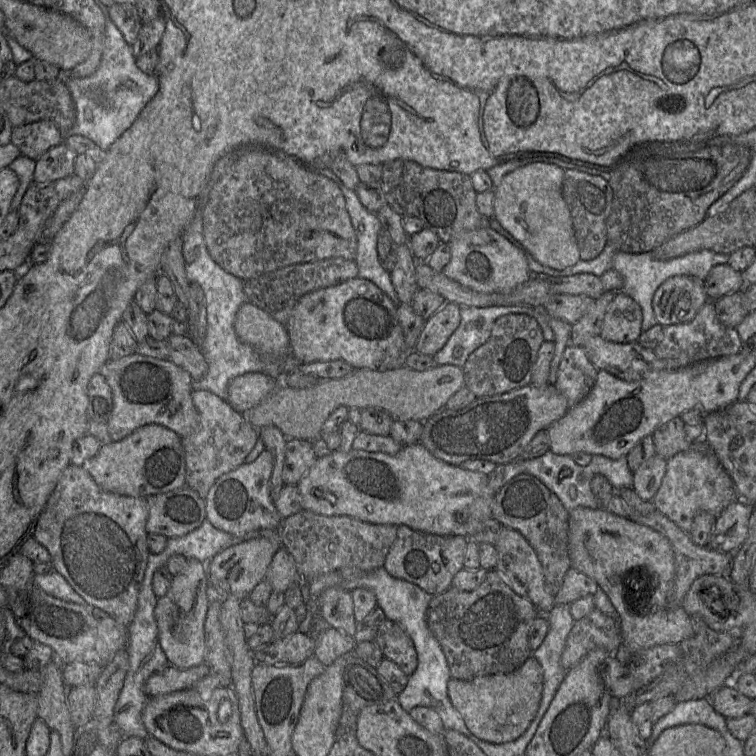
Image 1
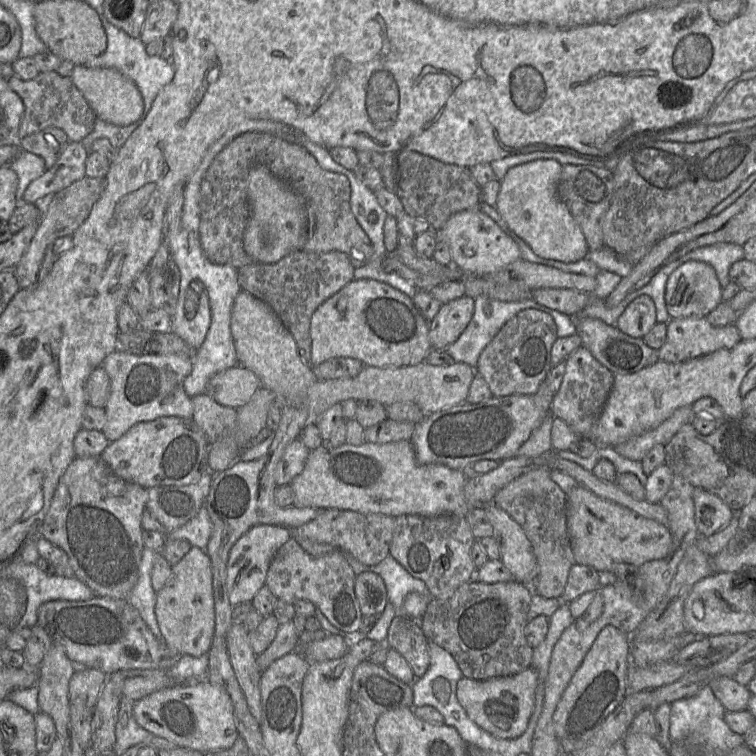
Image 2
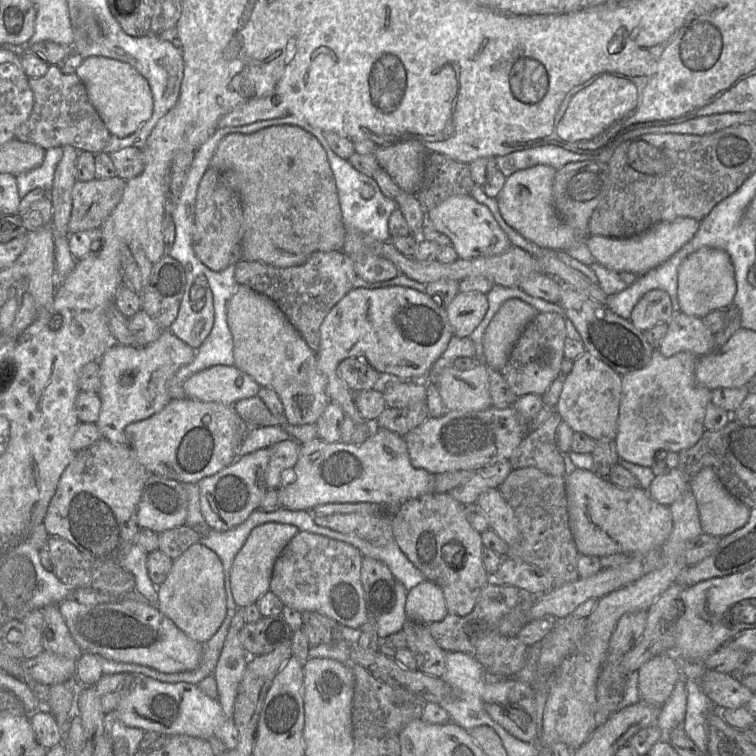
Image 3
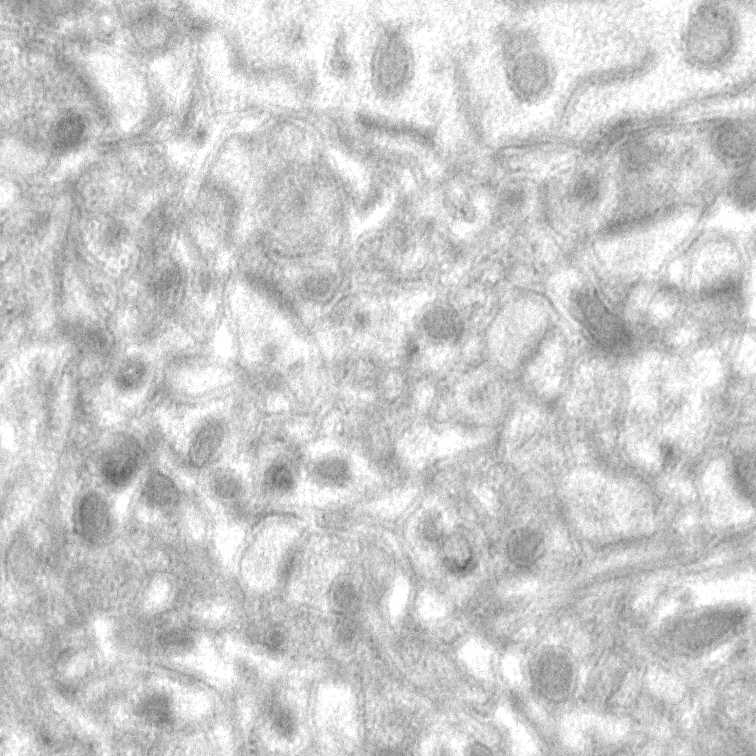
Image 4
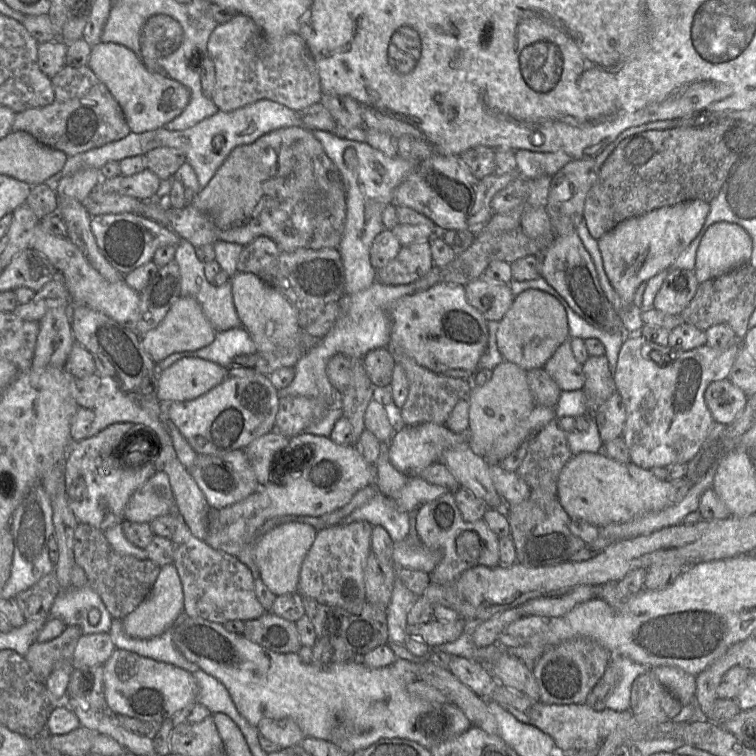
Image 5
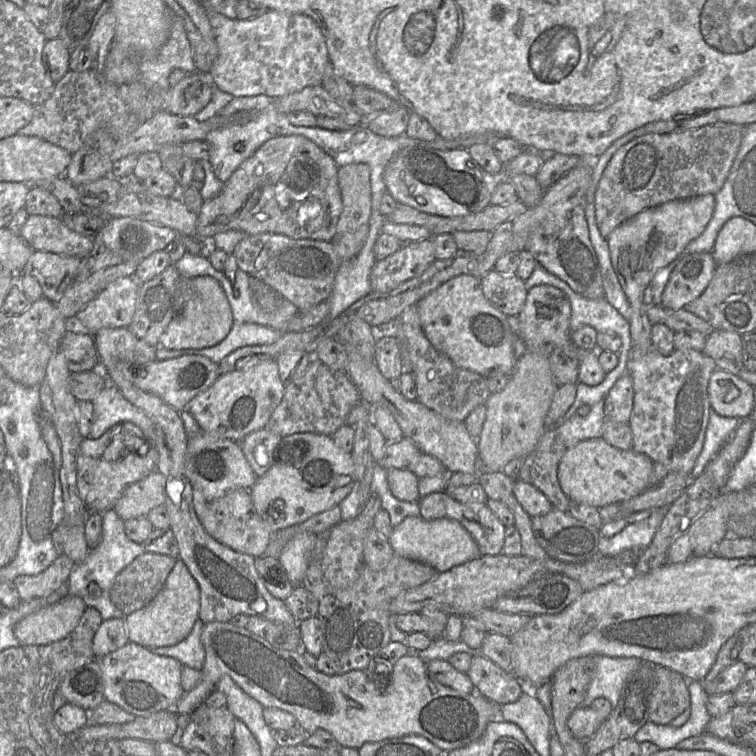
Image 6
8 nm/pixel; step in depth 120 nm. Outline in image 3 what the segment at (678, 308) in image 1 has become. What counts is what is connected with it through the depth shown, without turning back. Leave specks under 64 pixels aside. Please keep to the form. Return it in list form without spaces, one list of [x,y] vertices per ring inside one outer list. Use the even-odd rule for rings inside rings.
[[[710,247],[700,248],[681,263],[677,284],[679,310],[701,319],[714,310],[724,310],[732,305],[737,291],[734,267],[729,254]]]

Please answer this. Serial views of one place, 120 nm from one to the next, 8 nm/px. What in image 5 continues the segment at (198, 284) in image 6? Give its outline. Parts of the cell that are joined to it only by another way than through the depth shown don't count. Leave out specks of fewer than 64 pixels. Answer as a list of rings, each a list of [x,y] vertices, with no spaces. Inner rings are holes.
[[[181,296],[171,306],[159,325],[142,335],[140,339],[152,360],[158,363],[173,353],[195,351],[209,345],[216,333],[198,301],[192,297]]]

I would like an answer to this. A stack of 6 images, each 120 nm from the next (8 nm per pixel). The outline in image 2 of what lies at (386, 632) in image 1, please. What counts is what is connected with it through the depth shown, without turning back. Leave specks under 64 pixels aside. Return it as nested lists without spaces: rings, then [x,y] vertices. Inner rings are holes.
[[[397,614],[389,626],[386,643],[406,659],[416,678],[427,672],[430,665],[428,639],[417,620]]]

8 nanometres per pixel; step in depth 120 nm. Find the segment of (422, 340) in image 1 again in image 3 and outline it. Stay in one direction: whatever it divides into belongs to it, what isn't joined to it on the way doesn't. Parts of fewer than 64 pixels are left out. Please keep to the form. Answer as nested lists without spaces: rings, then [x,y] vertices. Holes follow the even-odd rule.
[[[459,292],[446,308],[454,336],[469,336],[483,320],[488,308],[486,294]]]

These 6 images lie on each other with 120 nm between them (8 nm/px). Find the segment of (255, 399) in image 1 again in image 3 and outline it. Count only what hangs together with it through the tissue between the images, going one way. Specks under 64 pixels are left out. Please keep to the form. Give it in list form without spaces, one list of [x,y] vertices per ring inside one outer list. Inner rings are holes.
[[[215,365],[191,375],[184,382],[183,389],[187,396],[186,398],[234,406],[241,399],[257,396],[260,386],[254,379],[235,365]]]

